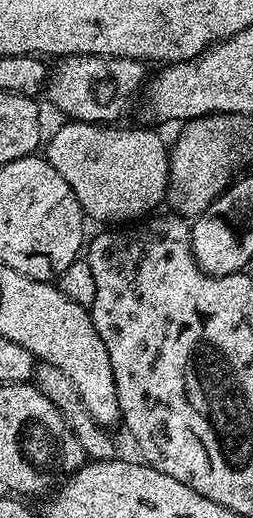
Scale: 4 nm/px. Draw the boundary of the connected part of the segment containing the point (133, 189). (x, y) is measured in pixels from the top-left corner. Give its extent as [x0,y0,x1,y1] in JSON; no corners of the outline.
[47,119,170,223]

